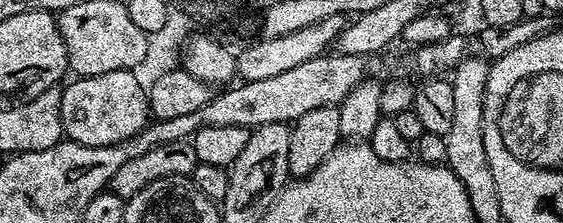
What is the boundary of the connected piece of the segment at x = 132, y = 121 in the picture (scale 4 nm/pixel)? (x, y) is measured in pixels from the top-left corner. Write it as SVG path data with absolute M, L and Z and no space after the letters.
M129 69L75 77L62 86L61 119L66 140L89 147L119 145L149 124L149 93Z

